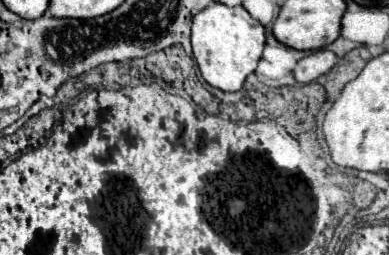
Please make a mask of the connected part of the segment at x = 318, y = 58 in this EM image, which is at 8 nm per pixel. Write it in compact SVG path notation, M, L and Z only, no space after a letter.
M318 49L310 55L306 55L304 59L300 59L294 67L294 77L300 83L310 83L314 79L318 79L320 75L328 73L332 69L332 65L338 61L338 57L328 51L328 49Z

